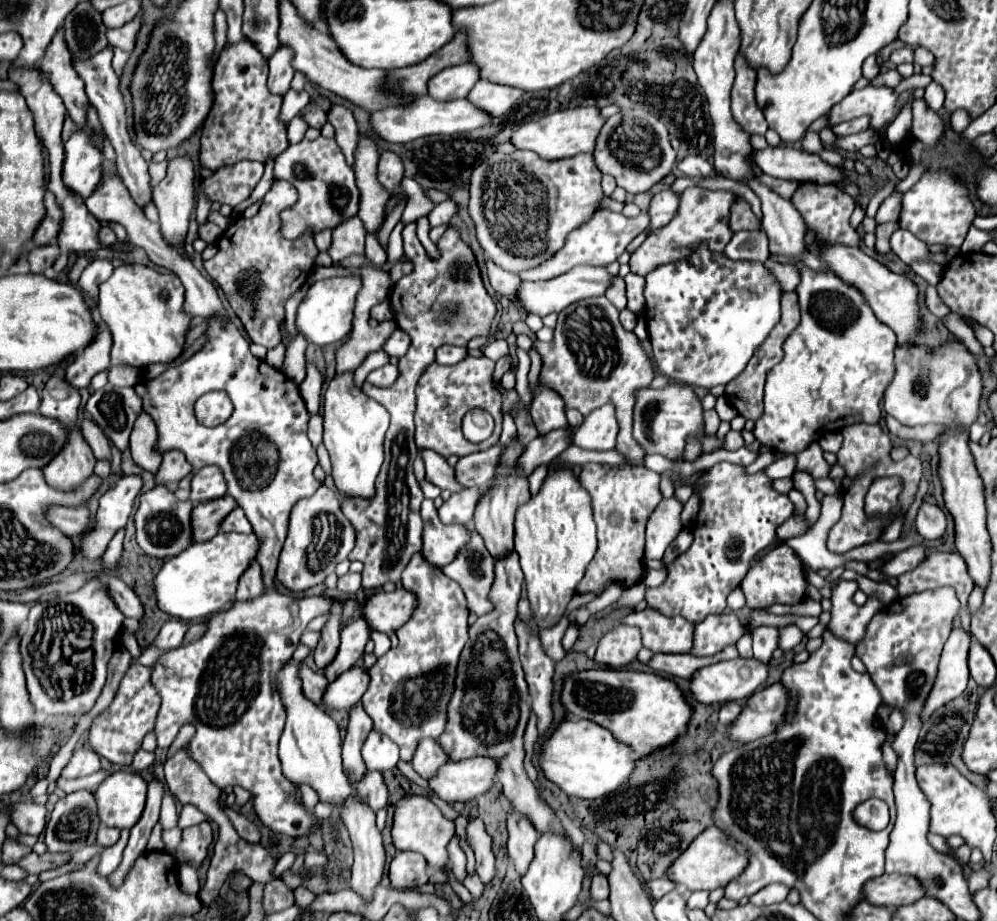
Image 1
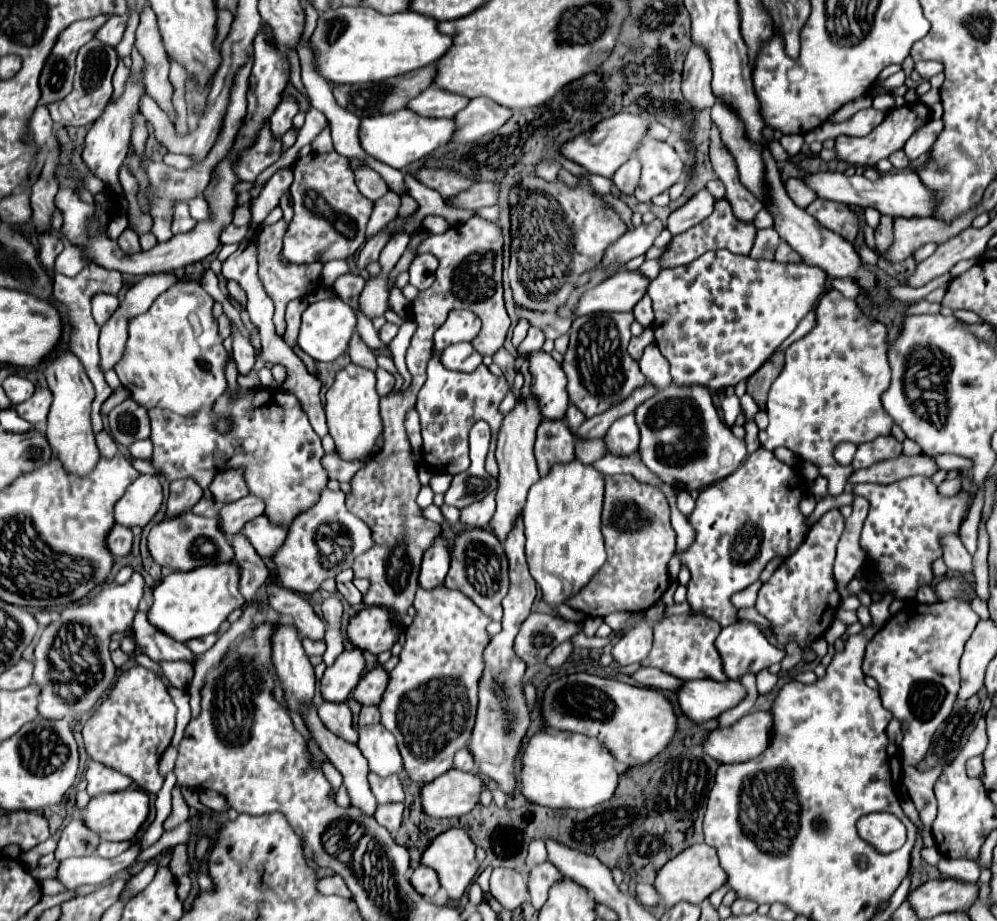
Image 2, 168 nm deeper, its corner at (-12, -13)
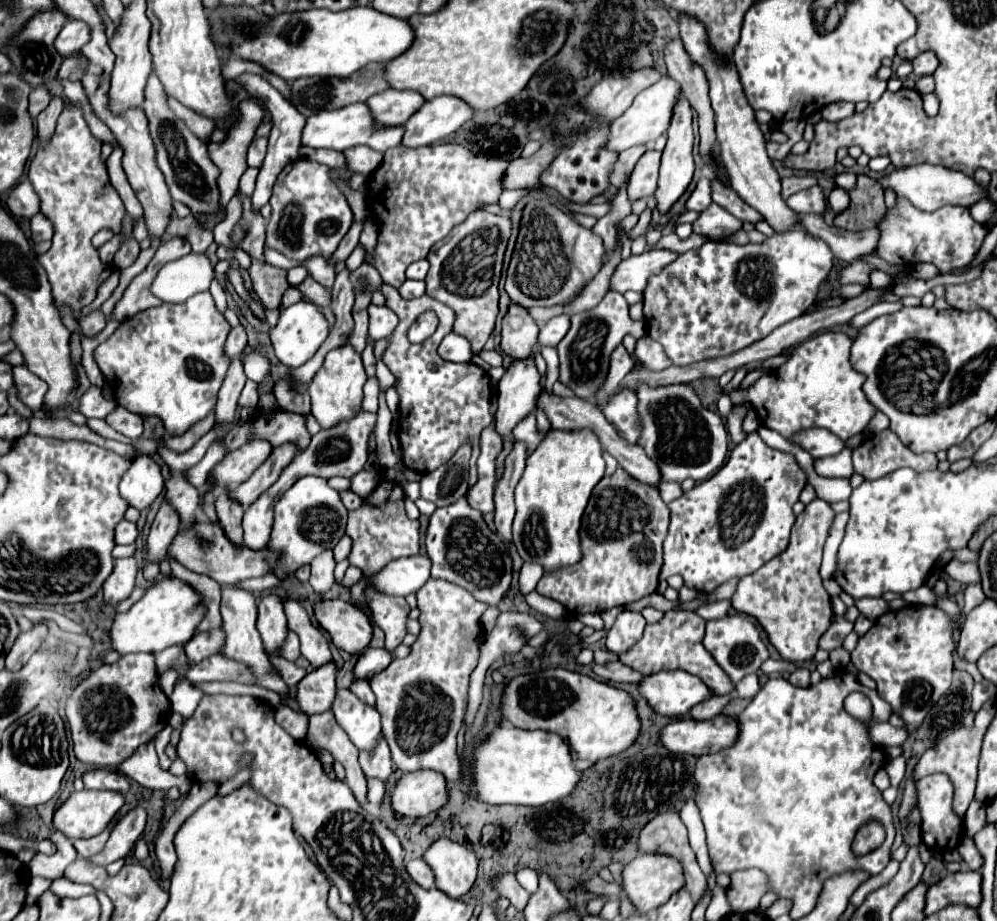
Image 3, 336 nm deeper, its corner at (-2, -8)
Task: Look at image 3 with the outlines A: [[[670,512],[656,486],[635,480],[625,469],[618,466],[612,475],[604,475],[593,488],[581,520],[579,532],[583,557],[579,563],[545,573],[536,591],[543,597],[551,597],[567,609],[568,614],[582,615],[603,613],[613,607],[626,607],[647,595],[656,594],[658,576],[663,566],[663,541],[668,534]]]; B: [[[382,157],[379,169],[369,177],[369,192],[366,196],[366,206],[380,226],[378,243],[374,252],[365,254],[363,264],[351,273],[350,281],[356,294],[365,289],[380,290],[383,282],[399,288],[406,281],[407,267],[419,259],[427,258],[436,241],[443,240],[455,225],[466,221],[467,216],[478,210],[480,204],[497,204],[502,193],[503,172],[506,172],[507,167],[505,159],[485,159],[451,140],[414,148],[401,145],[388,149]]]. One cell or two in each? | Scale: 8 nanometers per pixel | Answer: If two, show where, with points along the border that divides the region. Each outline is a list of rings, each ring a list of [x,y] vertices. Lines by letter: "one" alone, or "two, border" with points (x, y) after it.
A: one
B: two, border (365, 260), (367, 259), (372, 264), (383, 281)

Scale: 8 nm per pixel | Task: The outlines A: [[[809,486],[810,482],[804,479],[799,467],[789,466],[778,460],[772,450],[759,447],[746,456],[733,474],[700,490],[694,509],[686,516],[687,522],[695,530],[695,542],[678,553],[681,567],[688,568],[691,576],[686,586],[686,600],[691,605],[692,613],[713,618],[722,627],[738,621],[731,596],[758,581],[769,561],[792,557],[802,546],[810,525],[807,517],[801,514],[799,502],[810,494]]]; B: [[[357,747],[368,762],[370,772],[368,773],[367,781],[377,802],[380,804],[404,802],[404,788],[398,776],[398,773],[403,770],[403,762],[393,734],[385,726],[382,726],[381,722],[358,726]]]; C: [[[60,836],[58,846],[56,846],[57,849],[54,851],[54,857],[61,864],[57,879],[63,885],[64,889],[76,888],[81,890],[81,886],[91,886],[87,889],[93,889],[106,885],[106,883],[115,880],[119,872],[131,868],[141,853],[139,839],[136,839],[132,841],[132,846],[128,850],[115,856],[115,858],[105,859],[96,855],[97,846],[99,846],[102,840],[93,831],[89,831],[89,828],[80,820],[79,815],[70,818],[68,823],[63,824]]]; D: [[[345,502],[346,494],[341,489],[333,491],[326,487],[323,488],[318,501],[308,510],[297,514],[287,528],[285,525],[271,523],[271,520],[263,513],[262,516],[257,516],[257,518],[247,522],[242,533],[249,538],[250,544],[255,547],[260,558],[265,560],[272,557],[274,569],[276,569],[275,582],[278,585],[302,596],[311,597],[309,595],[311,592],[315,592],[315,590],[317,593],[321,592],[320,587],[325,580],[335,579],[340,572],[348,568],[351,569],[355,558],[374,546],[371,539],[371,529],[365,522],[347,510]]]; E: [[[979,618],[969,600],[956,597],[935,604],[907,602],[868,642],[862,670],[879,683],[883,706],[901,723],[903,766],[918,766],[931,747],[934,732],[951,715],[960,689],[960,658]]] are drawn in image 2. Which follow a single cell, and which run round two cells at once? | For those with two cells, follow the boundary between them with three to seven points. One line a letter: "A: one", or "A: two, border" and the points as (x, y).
A: one
B: two, border (370, 772), (372, 771), (381, 776), (390, 773), (397, 774)
C: two, border (95, 855), (69, 856), (60, 861)
D: two, border (287, 528), (284, 540), (272, 556)
E: one

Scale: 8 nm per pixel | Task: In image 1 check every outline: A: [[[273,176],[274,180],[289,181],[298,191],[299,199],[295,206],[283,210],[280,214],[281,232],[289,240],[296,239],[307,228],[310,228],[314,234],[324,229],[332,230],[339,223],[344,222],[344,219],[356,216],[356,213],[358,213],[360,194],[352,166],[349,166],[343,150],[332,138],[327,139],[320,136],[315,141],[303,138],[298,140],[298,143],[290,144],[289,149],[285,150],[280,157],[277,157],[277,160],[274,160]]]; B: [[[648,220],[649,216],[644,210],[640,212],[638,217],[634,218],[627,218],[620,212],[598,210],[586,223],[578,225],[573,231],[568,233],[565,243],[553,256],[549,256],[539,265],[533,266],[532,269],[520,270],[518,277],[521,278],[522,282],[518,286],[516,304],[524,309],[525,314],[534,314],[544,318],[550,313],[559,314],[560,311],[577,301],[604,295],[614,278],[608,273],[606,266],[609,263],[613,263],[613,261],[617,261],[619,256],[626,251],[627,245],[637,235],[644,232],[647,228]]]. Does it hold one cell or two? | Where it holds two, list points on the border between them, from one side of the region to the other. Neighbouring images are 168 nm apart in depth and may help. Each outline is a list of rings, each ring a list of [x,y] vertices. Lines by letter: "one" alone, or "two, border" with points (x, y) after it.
A: one
B: two, border (605, 267), (576, 265), (554, 278), (522, 281)

